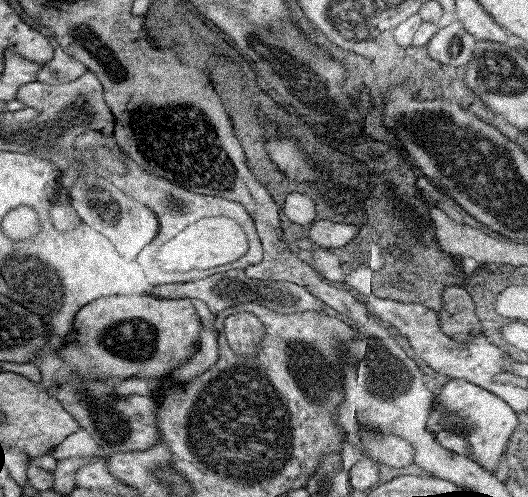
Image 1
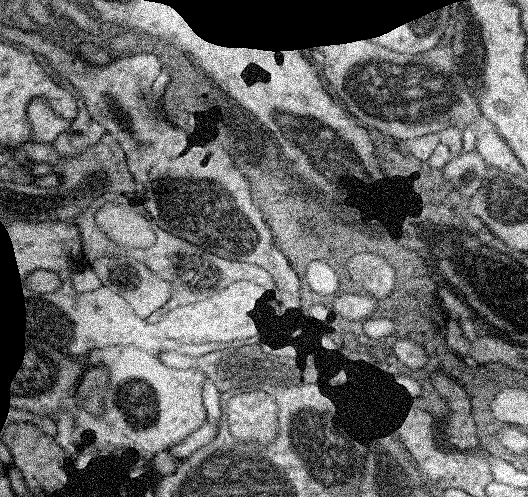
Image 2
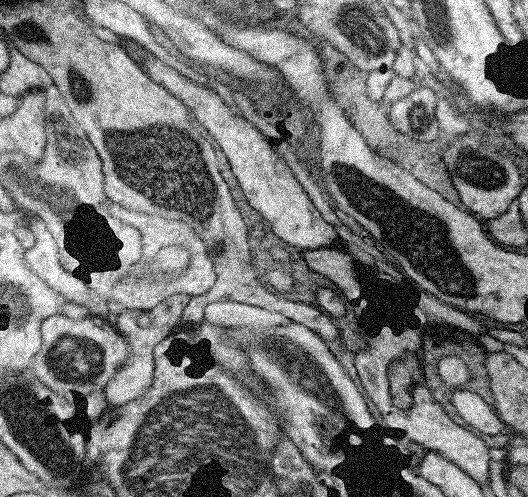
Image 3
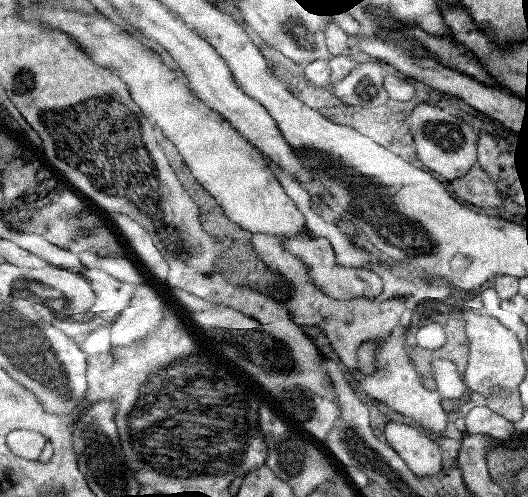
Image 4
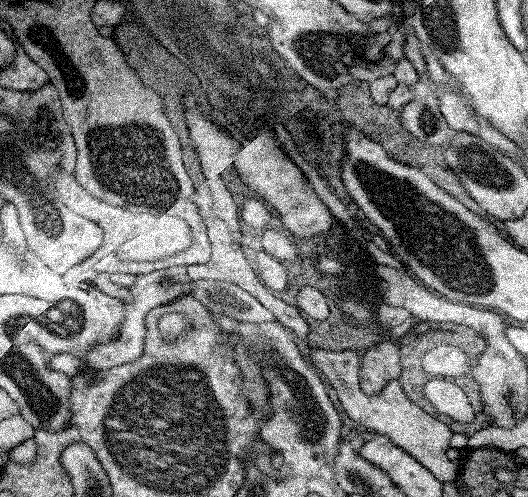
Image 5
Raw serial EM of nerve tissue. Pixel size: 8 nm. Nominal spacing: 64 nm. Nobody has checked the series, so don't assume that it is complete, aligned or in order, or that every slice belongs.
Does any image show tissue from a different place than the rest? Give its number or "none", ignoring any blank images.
none

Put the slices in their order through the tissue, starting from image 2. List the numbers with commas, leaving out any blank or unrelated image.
2, 1, 5, 3, 4

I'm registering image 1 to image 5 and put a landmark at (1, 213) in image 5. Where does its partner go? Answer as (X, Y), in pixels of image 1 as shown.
(52, 193)

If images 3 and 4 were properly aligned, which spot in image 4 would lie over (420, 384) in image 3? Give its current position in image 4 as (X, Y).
(396, 351)

